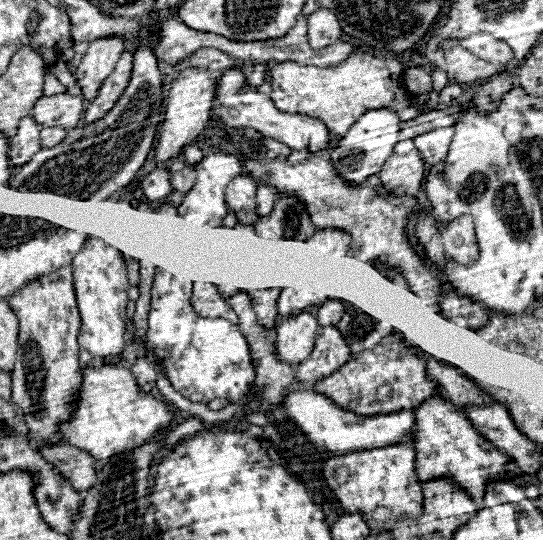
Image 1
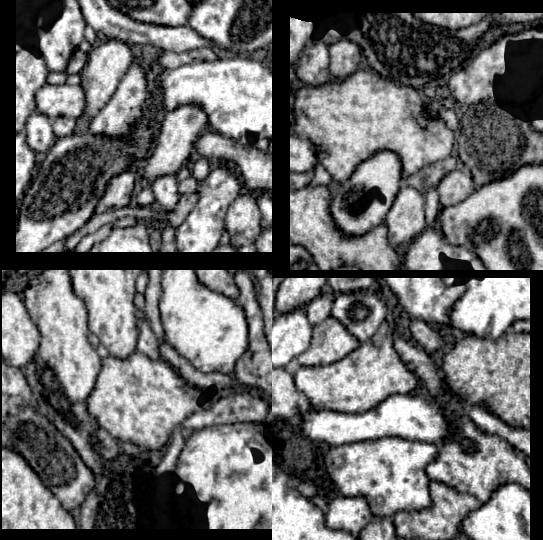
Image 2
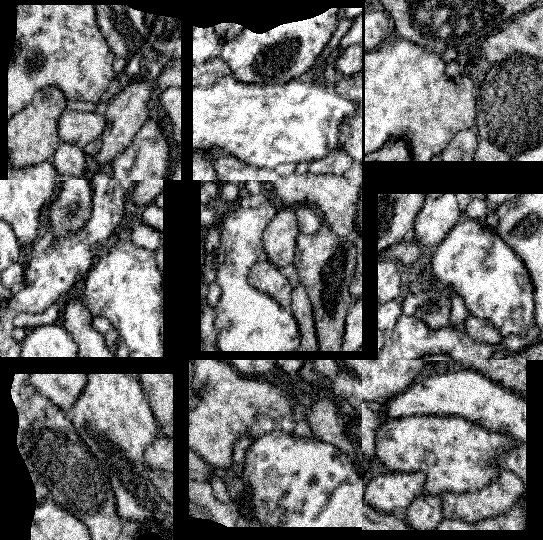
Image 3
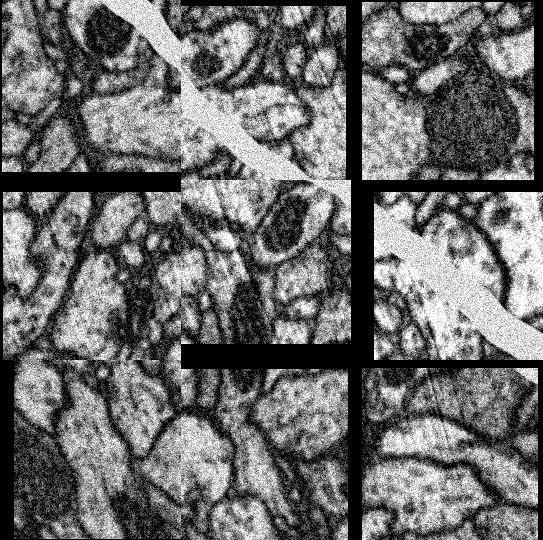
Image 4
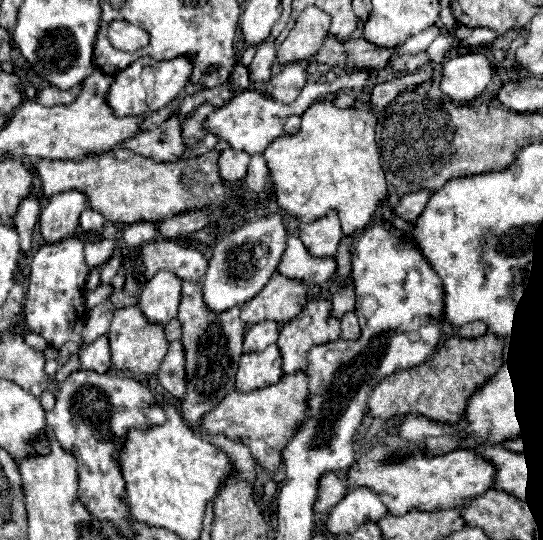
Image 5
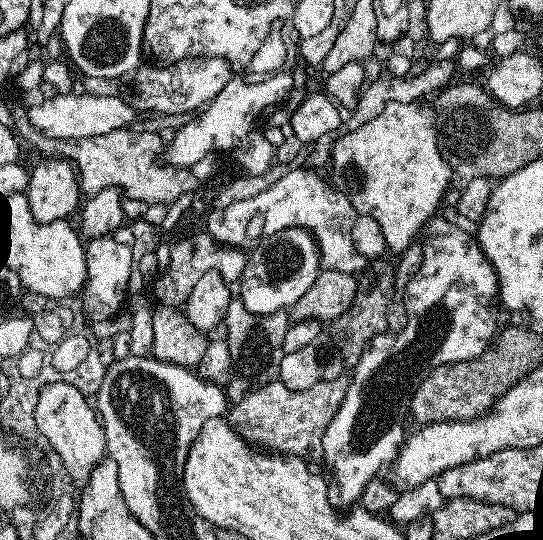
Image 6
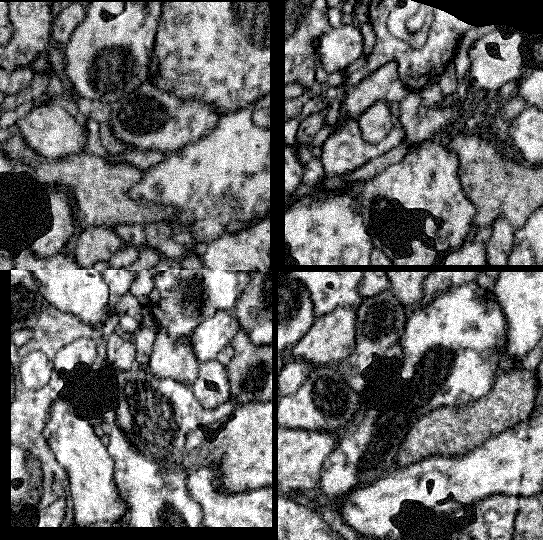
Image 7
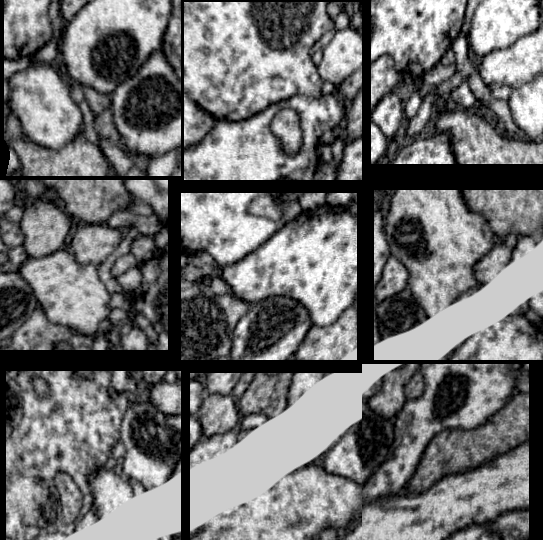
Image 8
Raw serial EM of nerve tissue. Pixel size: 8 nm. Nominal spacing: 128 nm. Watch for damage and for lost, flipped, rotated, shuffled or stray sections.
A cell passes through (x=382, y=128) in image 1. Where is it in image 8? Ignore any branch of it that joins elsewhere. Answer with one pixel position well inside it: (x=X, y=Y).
(x=270, y=334)

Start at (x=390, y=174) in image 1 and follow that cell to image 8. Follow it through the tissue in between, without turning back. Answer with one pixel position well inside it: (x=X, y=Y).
(x=395, y=277)

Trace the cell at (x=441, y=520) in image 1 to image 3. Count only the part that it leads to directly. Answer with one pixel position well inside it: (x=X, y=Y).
(x=497, y=498)

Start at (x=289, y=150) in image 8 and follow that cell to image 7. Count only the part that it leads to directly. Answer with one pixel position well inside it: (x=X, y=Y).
(x=230, y=28)

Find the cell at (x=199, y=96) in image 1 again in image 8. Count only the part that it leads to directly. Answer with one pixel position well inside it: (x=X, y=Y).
(x=94, y=243)

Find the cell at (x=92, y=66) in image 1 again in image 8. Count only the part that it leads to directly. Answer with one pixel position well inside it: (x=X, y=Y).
(x=47, y=228)

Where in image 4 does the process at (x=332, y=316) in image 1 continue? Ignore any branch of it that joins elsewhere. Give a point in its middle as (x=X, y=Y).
(x=303, y=308)

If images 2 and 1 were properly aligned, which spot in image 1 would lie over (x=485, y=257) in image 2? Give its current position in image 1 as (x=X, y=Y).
(x=479, y=215)

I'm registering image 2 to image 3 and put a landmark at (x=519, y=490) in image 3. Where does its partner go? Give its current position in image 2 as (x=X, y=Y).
(x=479, y=516)

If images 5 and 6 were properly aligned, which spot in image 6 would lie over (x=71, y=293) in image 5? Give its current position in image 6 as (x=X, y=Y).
(x=121, y=280)

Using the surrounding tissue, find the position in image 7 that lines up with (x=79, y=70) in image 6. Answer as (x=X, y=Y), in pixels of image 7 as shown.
(x=89, y=90)

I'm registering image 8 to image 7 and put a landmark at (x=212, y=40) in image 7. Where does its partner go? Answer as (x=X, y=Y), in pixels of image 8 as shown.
(x=229, y=36)

